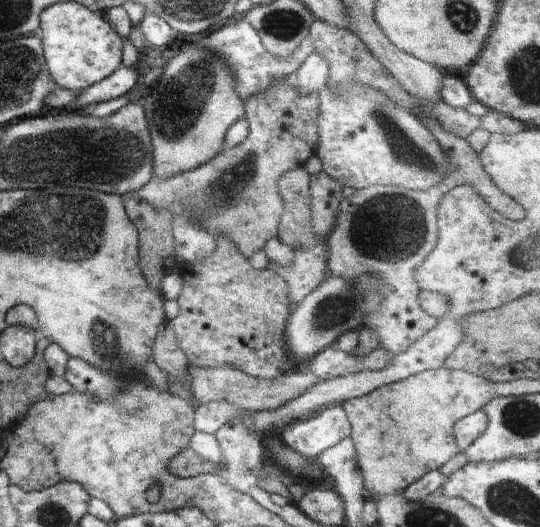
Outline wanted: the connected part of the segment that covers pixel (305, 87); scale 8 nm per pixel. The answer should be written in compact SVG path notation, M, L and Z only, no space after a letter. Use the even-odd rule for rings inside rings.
M312 53L293 75L297 88L304 94L317 93L327 86L329 66L319 54Z

